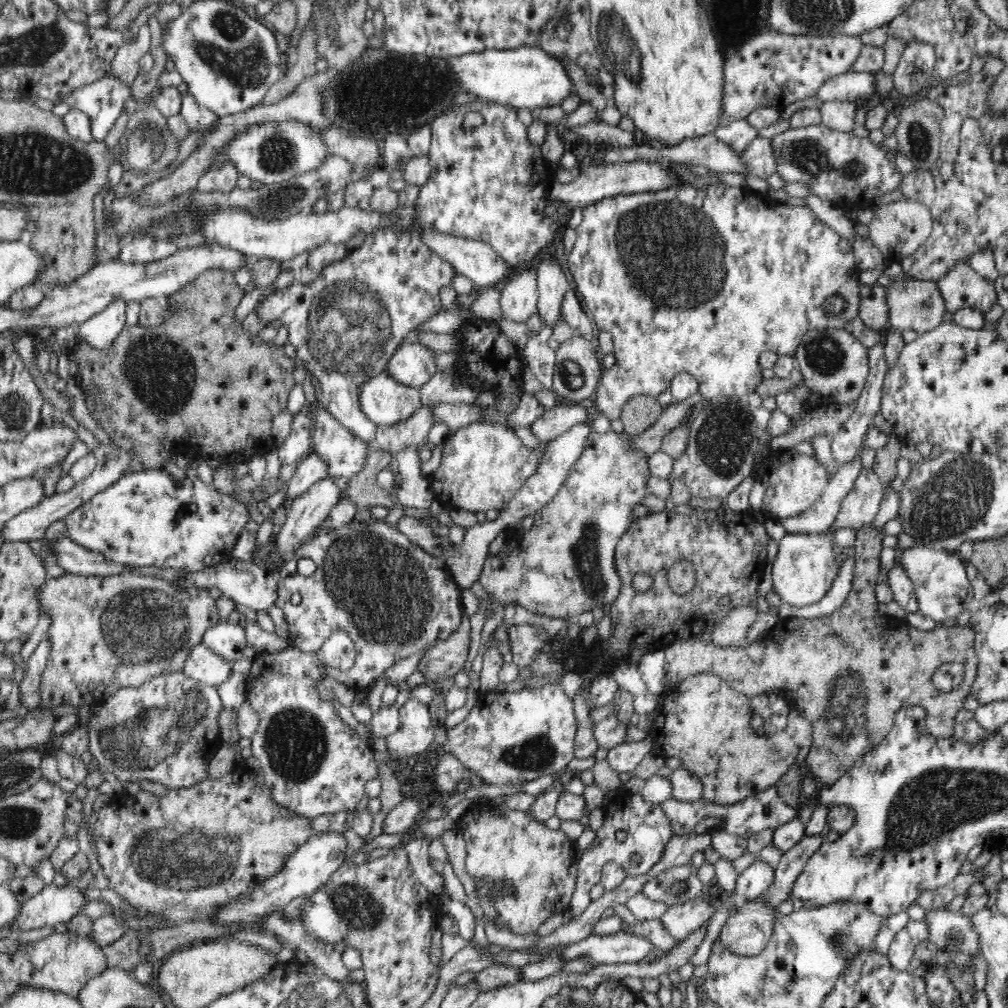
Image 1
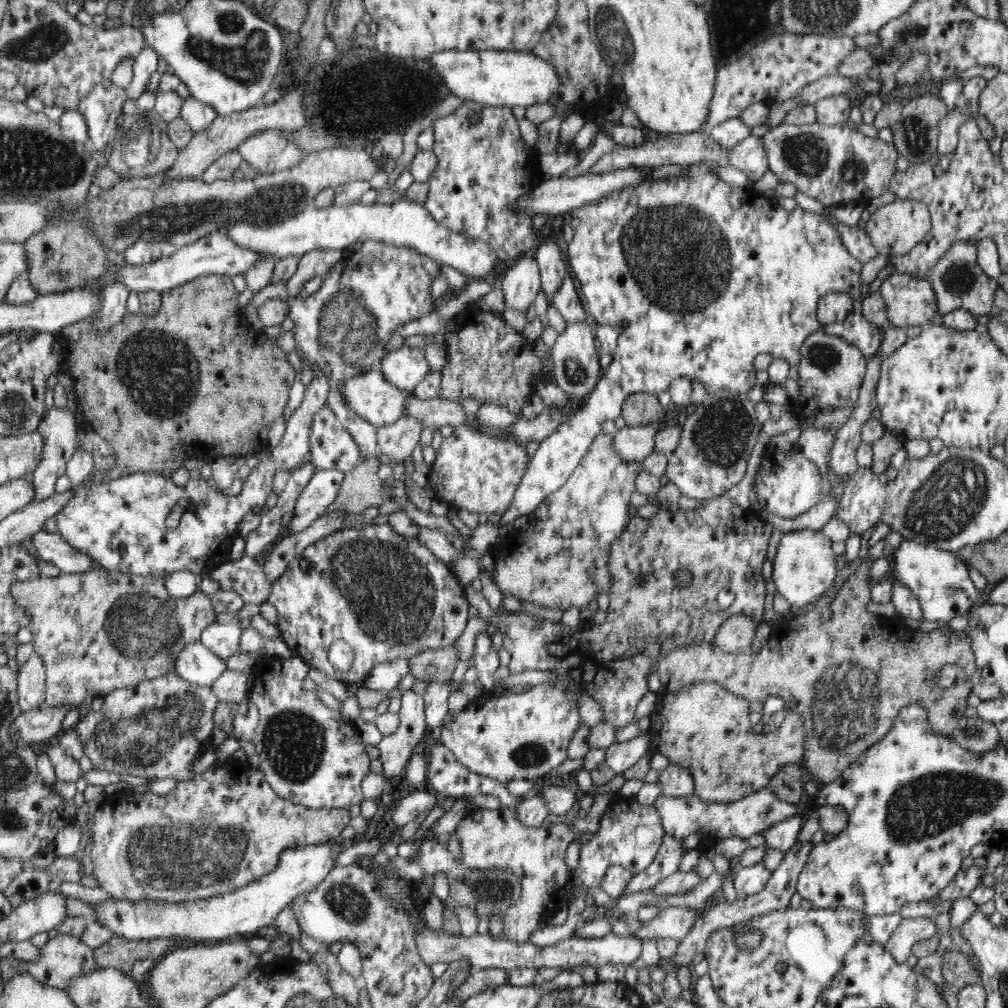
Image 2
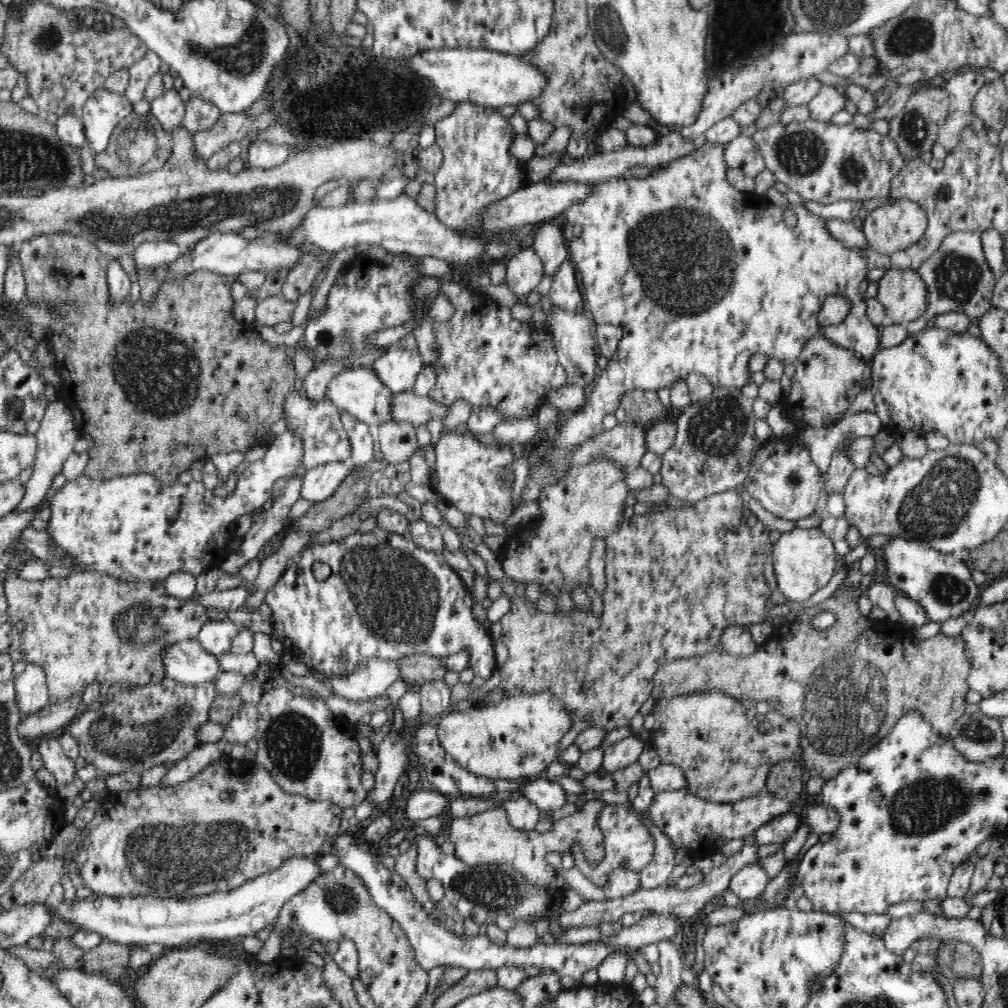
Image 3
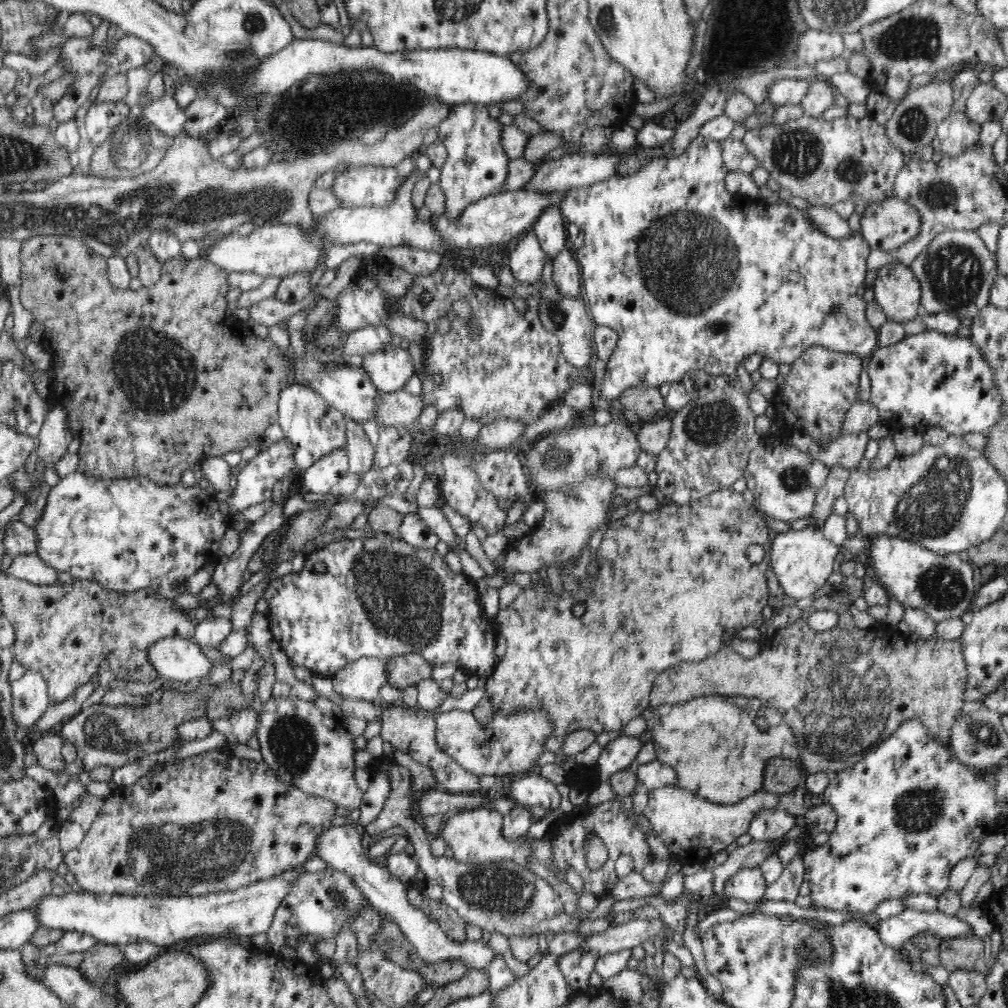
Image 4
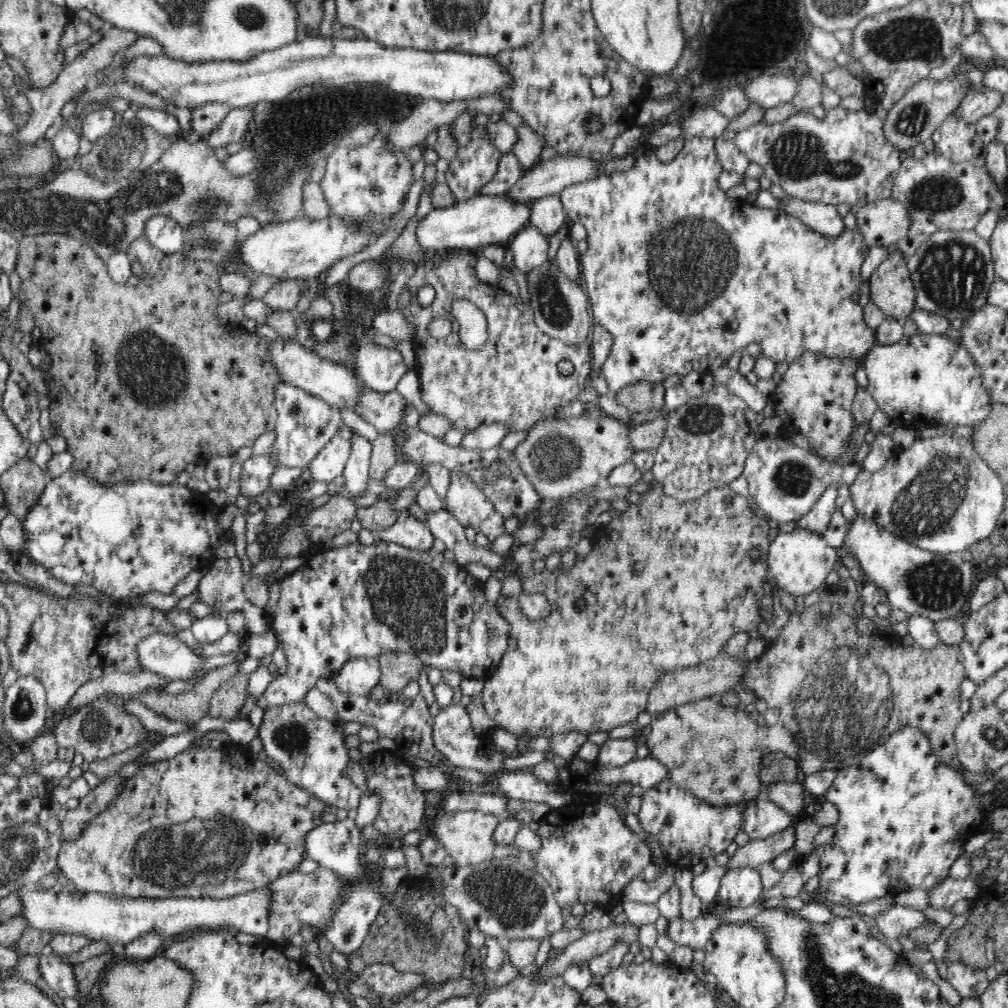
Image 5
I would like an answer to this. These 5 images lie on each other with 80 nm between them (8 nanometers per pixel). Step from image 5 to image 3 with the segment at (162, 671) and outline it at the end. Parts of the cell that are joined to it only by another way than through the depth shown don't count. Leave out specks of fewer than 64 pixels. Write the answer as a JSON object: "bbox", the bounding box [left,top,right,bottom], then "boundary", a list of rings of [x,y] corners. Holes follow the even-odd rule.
{"bbox":[162,638,220,685],"boundary":[[[198,638],[182,640],[162,650],[164,676],[184,685],[215,681],[220,671],[216,655],[210,654]]]}

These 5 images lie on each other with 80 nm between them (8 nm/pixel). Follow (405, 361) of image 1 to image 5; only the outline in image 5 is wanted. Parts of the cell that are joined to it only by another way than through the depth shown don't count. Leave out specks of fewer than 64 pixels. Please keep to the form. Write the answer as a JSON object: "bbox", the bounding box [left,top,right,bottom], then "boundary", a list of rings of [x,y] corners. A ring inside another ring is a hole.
{"bbox":[354,344,406,393],"boundary":[[[362,344],[356,350],[354,371],[369,389],[381,393],[394,391],[406,370],[404,357],[397,348]]]}

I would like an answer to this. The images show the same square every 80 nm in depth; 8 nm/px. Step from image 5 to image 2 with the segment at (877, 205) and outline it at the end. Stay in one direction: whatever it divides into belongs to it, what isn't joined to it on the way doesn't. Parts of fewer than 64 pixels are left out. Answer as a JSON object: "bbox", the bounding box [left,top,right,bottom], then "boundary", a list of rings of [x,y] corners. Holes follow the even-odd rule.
{"bbox":[866,198,931,257],"boundary":[[[896,198],[892,204],[878,208],[866,223],[866,233],[870,237],[875,249],[887,257],[897,257],[910,252],[918,243],[929,235],[931,218],[928,208],[914,199]]]}

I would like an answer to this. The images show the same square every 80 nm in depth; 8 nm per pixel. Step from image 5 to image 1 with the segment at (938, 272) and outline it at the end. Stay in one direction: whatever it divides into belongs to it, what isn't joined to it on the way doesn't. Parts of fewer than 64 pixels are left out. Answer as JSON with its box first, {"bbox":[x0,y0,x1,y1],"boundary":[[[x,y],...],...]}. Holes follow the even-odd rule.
{"bbox":[936,260,997,315],"boundary":[[[958,260],[952,270],[936,280],[948,315],[960,310],[976,309],[987,313],[997,302],[995,285],[992,281],[974,272],[968,260]]]}

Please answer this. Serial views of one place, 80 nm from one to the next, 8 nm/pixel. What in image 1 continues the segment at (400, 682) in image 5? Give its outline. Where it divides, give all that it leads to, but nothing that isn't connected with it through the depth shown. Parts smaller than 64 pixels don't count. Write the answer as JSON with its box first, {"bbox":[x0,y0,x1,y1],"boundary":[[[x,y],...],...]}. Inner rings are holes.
{"bbox":[416,615,470,682],"boundary":[[[464,615],[460,626],[448,638],[425,649],[416,670],[431,682],[450,678],[464,668],[470,654],[470,623]]]}

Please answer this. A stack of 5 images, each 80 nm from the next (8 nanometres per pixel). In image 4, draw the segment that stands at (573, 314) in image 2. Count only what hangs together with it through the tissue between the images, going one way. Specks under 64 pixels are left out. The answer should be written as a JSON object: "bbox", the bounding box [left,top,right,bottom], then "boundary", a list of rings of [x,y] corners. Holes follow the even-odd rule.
{"bbox":[553,246,582,296],"boundary":[[[567,246],[553,261],[553,283],[564,296],[578,296],[582,292],[580,286],[580,269],[574,250]]]}

